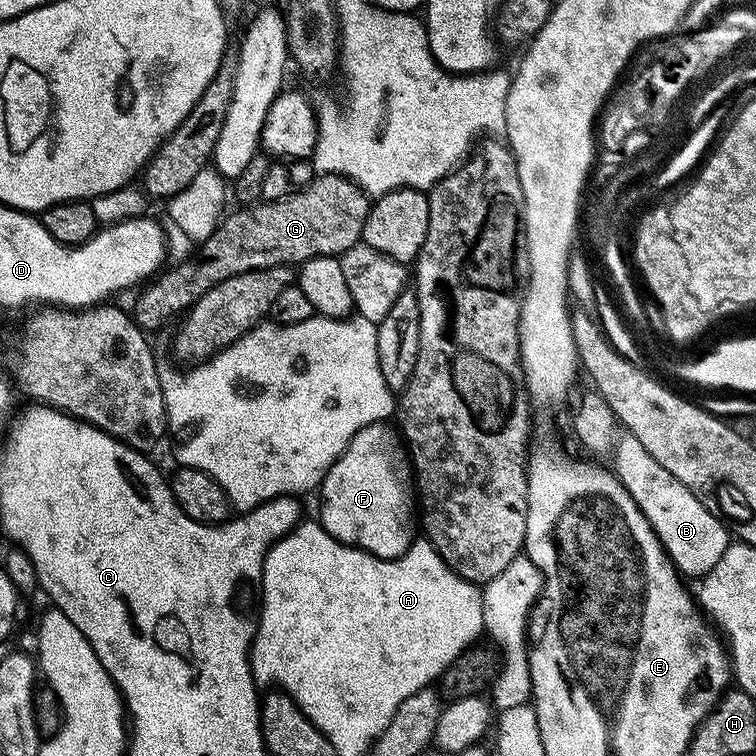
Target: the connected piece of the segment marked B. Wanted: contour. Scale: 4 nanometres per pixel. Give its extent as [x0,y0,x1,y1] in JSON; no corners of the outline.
[612,432,732,580]

